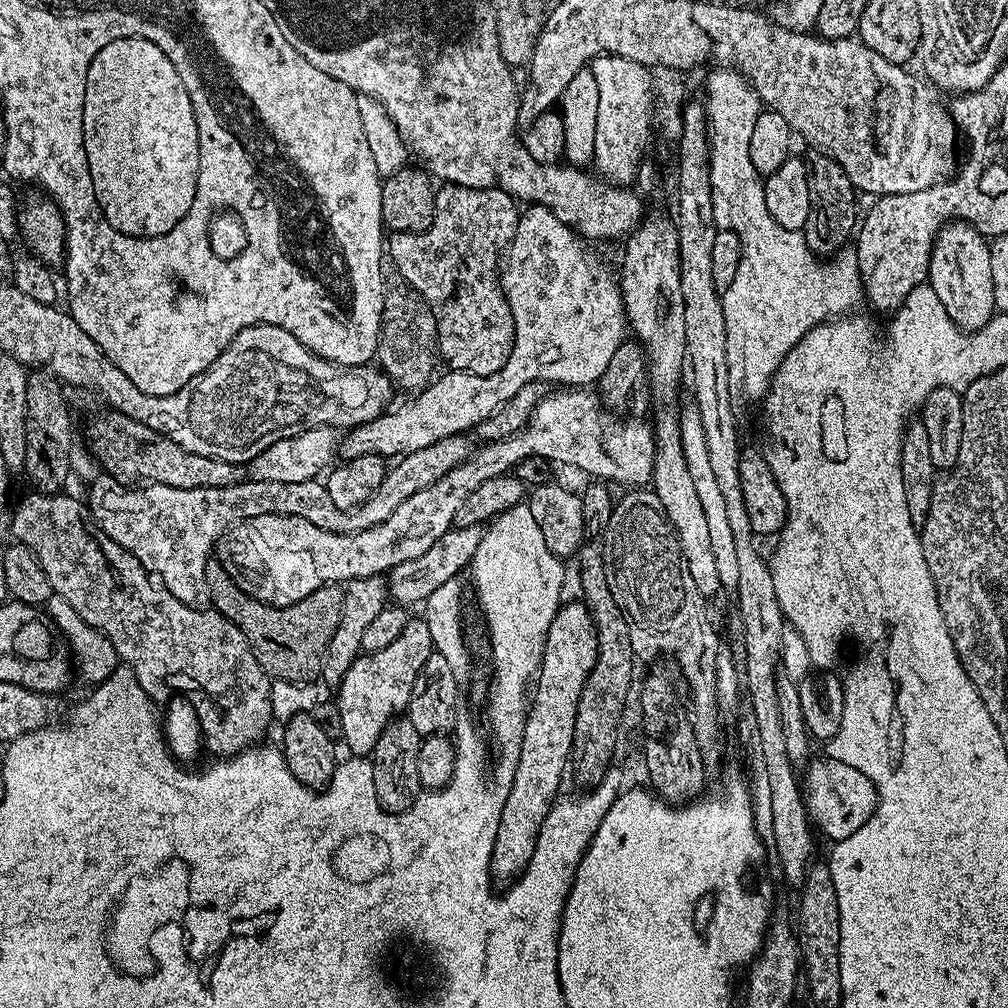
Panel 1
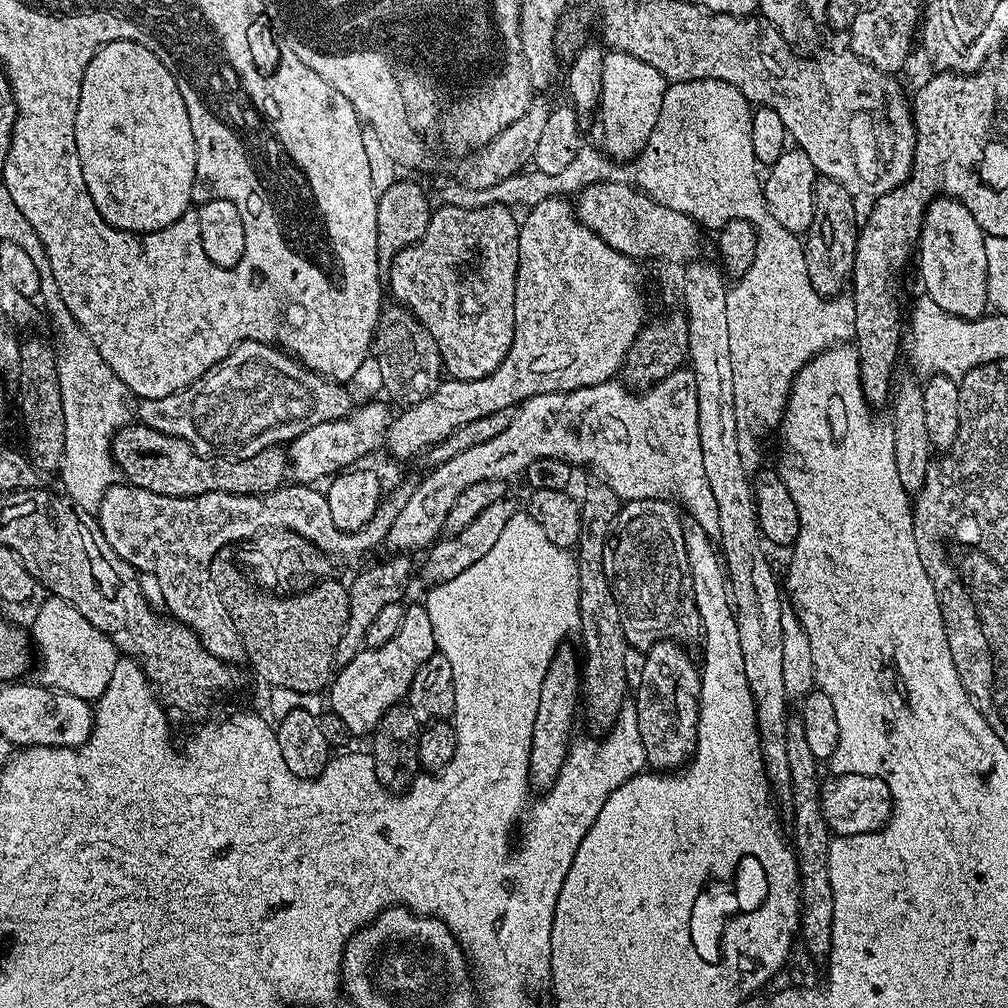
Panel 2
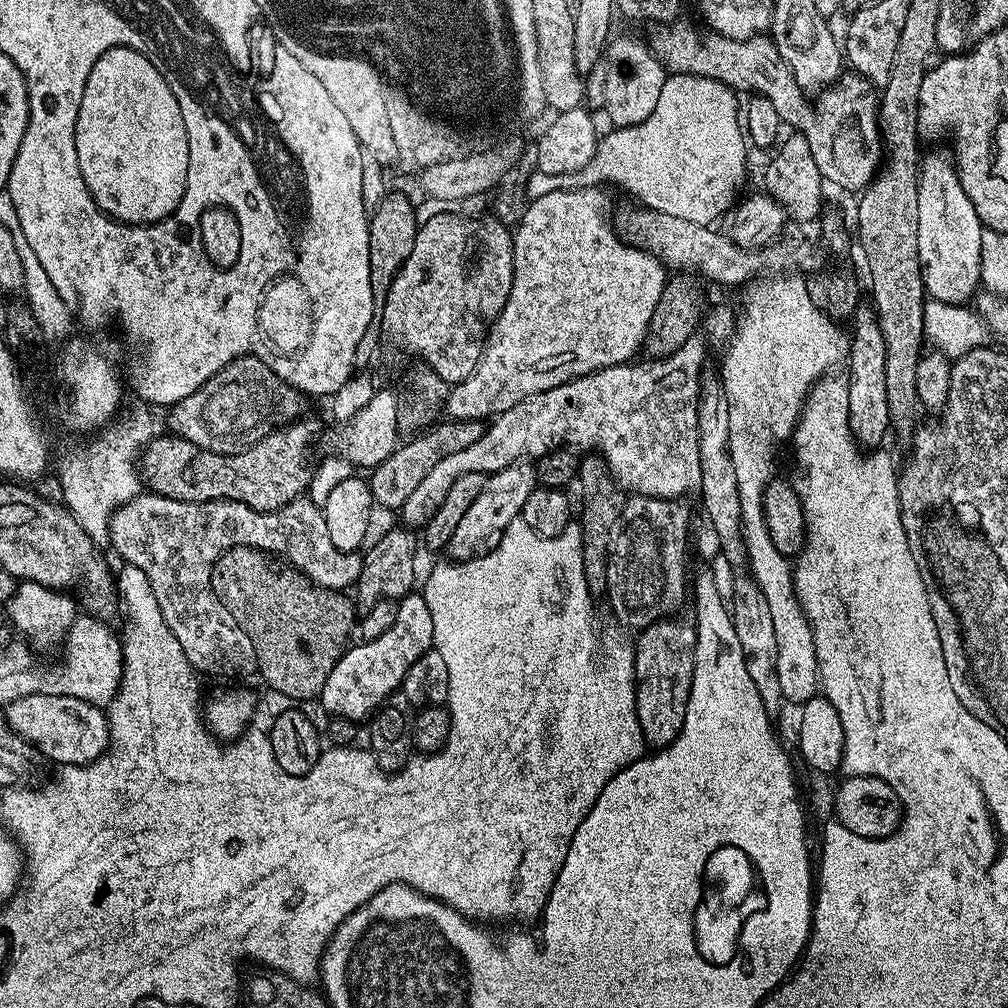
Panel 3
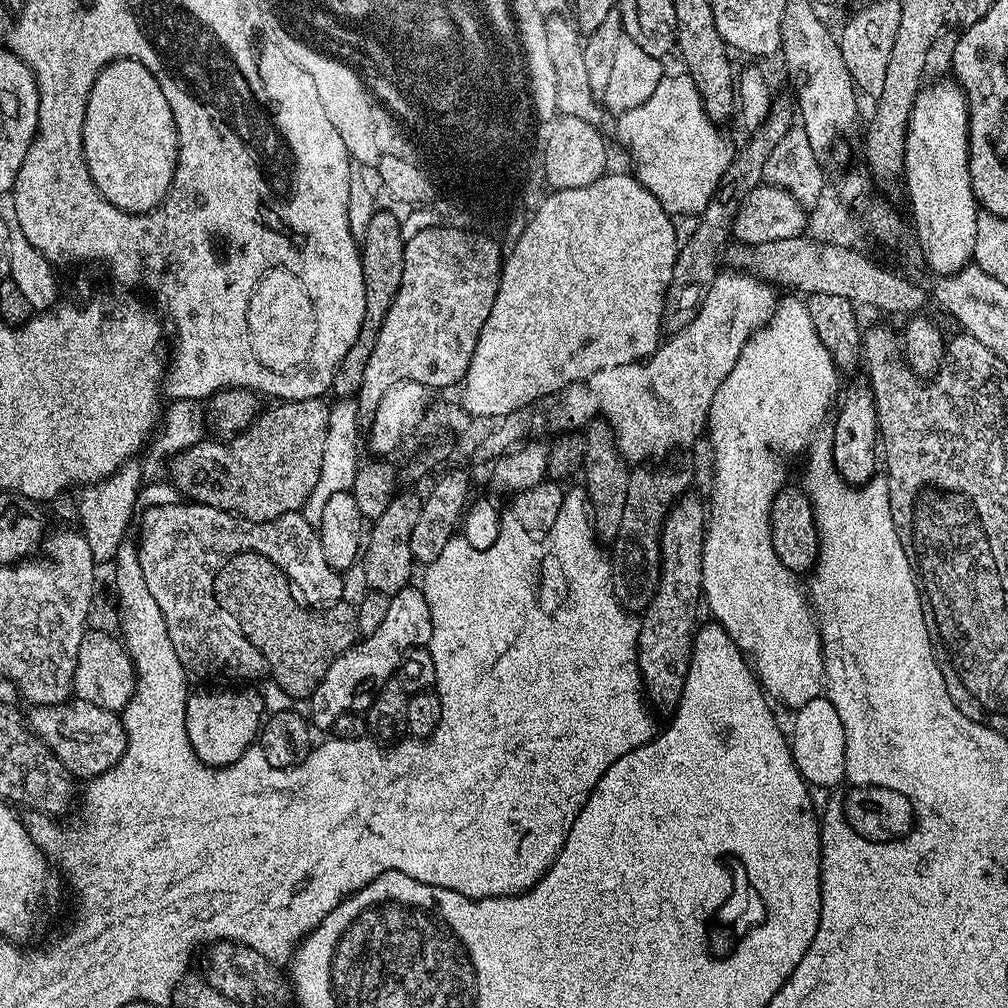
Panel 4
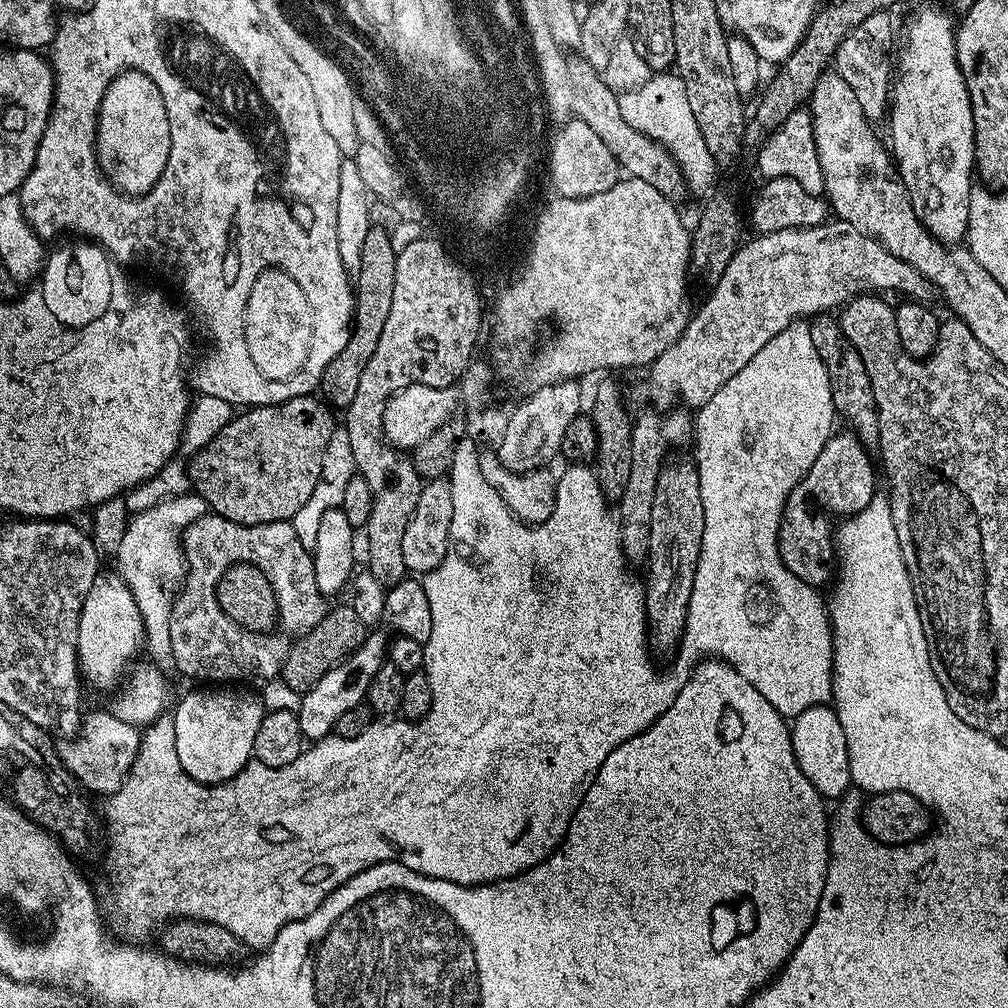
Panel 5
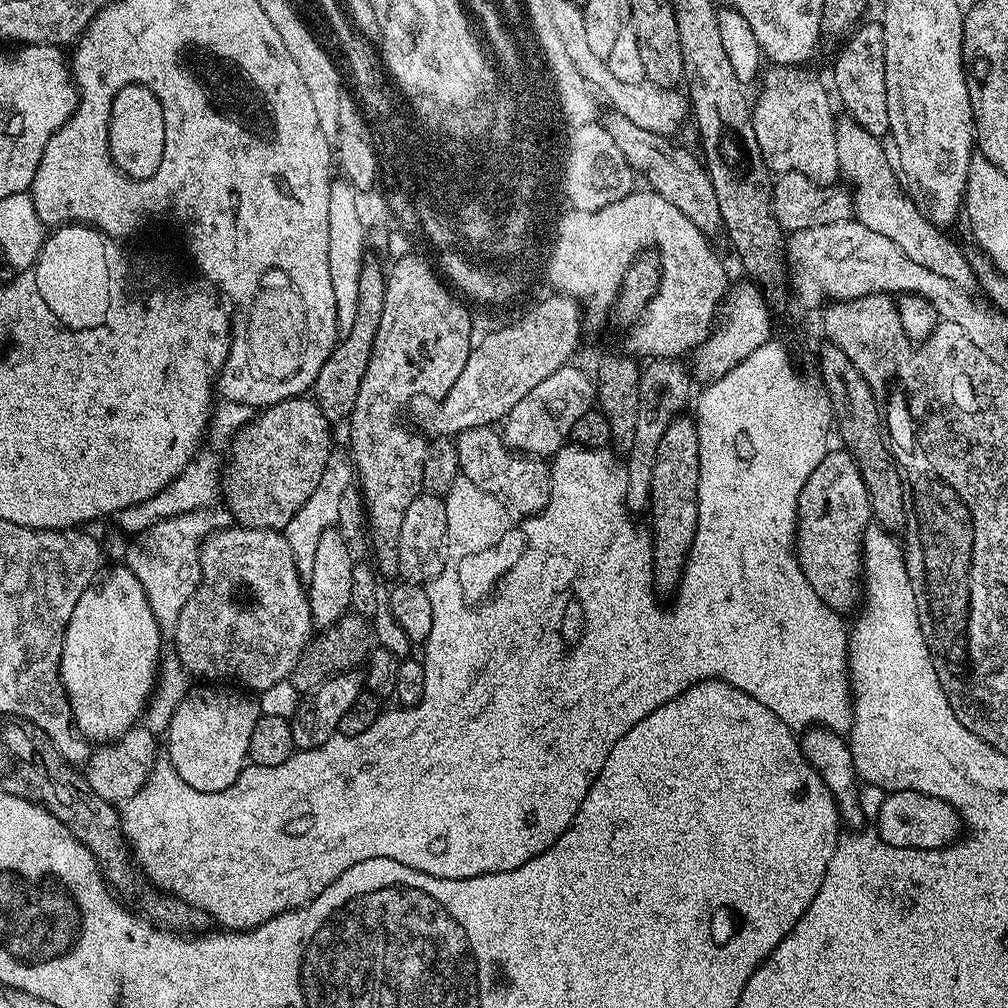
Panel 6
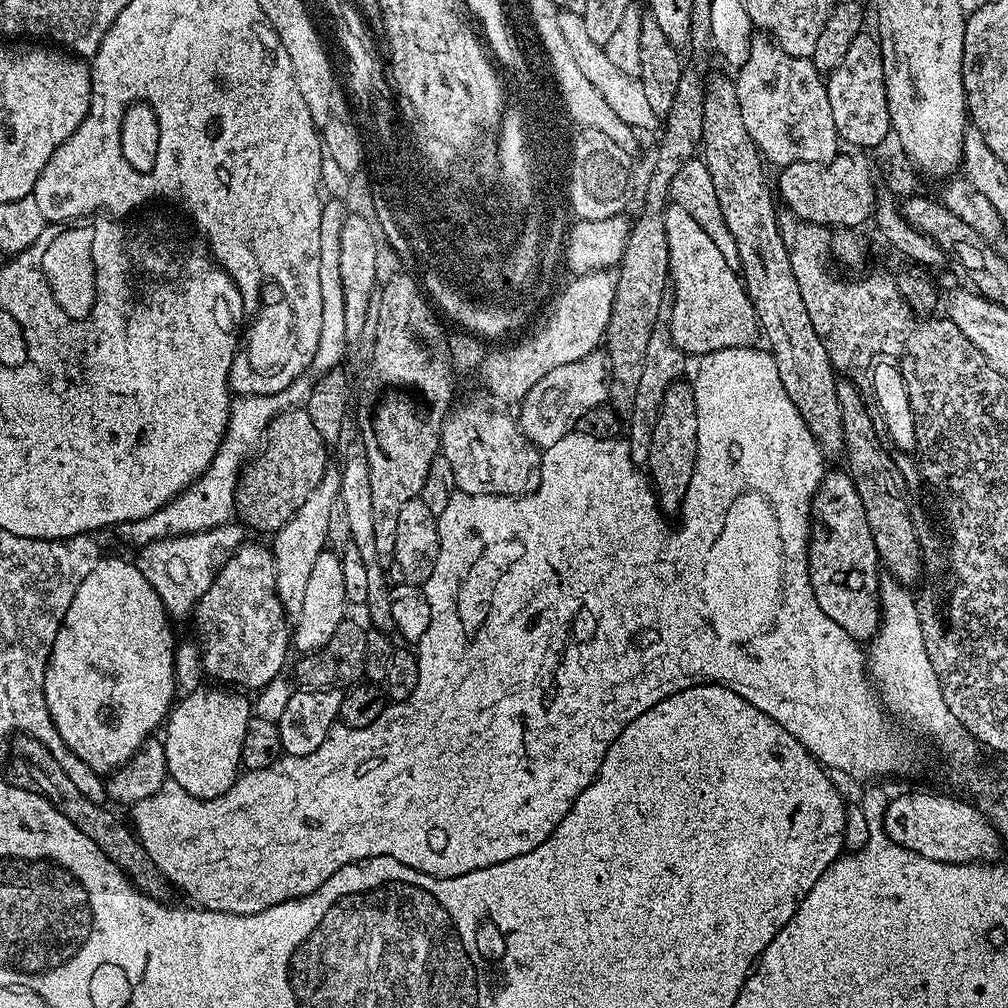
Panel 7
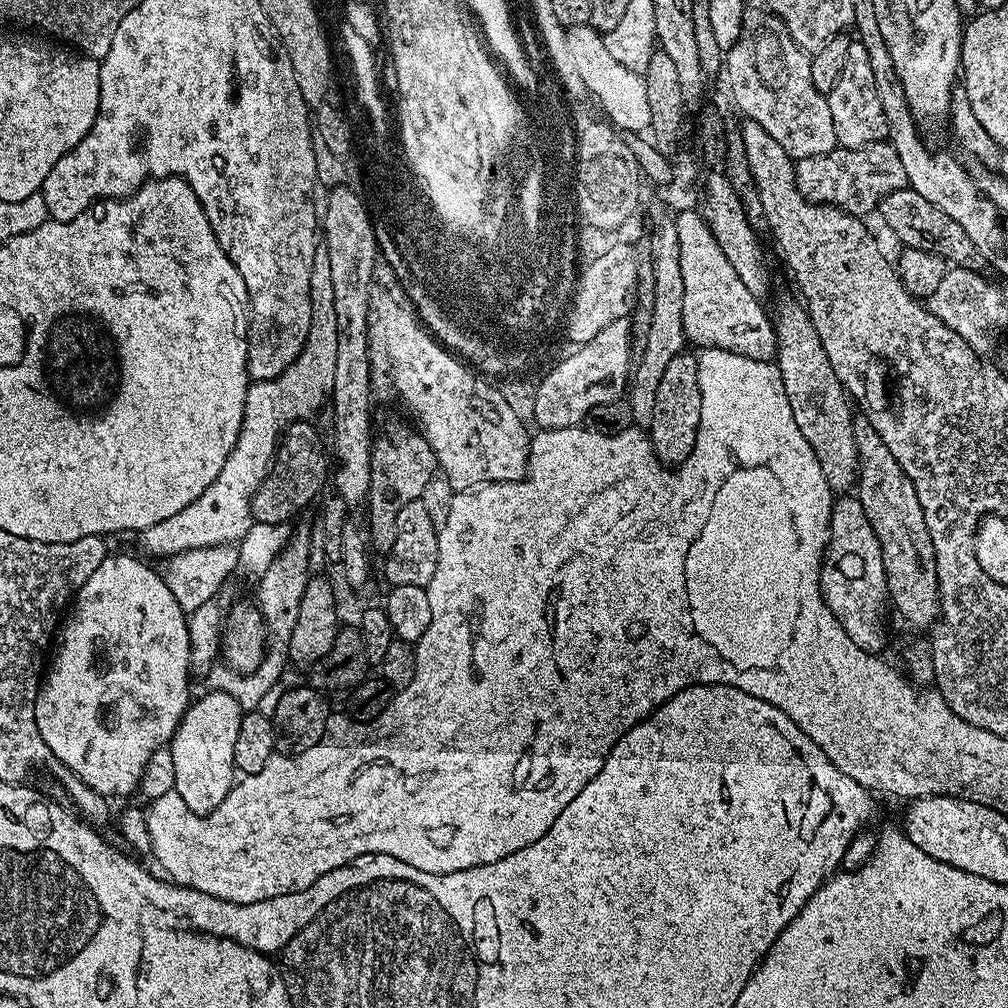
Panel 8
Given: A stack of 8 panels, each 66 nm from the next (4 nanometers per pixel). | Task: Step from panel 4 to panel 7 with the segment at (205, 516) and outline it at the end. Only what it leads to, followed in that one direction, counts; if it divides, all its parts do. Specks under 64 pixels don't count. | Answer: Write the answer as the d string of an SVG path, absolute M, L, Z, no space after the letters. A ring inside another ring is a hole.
M245 542L240 545L231 553L232 556L228 561L221 563L216 569L216 576L212 580L210 590L206 590L206 594L202 594L202 598L196 603L194 609L194 617L196 616L196 635L195 639L199 643L201 662L204 664L204 671L209 677L211 675L213 681L219 682L224 686L235 686L240 690L249 690L248 688L254 688L253 690L261 690L267 684L279 677L284 672L284 663L288 660L288 648L290 652L290 620L284 617L285 605L282 603L279 596L276 595L276 558L272 554L271 547L265 546L264 548L260 544L251 544L251 542Z

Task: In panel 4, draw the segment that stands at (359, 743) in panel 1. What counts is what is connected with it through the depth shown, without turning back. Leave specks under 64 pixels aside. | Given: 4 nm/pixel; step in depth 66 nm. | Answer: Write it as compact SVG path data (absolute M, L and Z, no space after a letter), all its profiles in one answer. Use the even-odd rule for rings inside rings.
M409 586L391 593L390 611L382 626L374 634L363 637L353 644L350 650L342 653L326 670L326 678L318 682L311 694L311 723L322 730L328 730L336 716L350 713L363 713L372 705L376 692L387 680L393 679L400 671L400 661L414 648L423 648L432 636L430 606L426 602L423 587Z

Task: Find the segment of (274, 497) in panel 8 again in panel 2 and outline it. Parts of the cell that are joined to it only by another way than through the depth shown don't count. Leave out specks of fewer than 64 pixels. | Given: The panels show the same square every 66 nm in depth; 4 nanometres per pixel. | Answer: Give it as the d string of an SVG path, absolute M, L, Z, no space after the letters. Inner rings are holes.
M139 422L126 425L113 438L112 456L119 475L131 487L178 498L211 492L263 496L281 487L286 480L286 452L283 447L267 448L245 460L223 460L221 456L204 456L182 438L167 436Z

